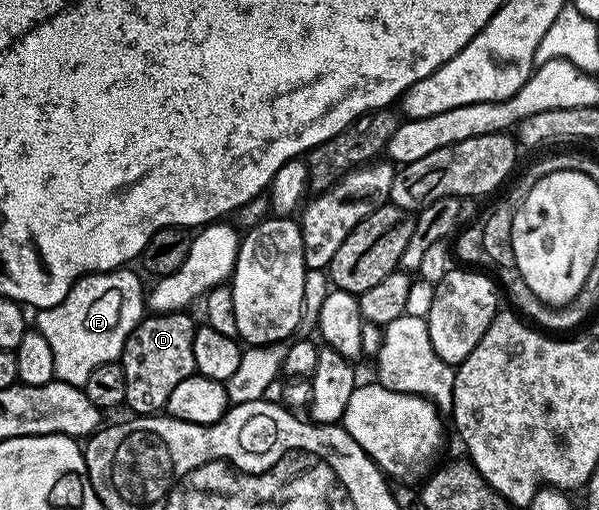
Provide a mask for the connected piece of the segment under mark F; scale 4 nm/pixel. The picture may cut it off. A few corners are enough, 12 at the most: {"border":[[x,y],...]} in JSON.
{"border":[[131,268],[84,274],[33,318],[82,387],[145,317]]}

